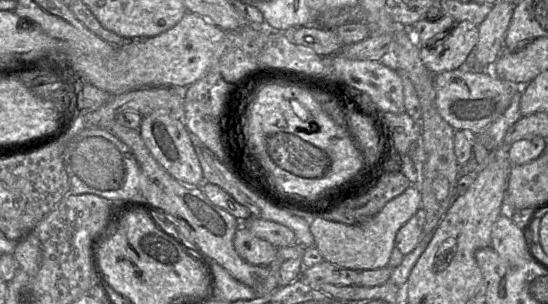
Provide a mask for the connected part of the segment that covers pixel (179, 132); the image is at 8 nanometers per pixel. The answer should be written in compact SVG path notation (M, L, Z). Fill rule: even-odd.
M165 113L142 116L139 133L154 159L177 181L188 186L203 186L203 173L184 121Z

